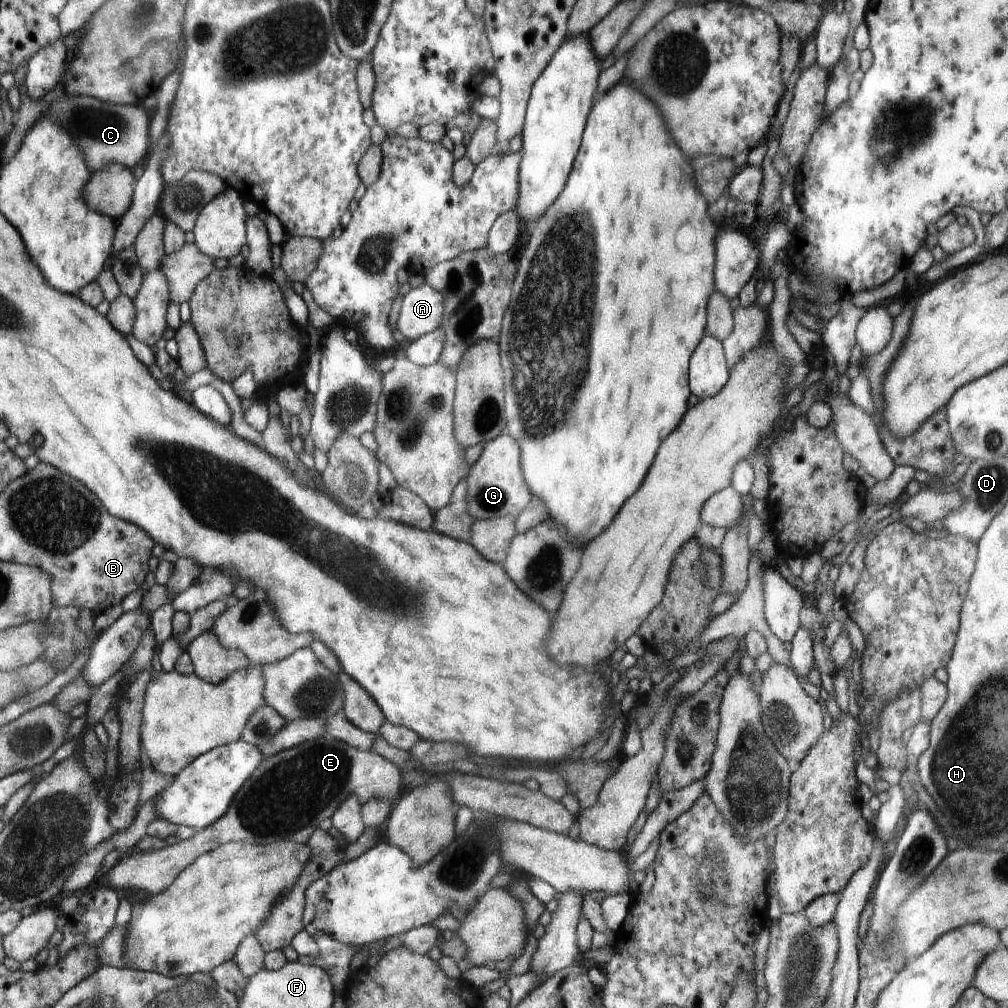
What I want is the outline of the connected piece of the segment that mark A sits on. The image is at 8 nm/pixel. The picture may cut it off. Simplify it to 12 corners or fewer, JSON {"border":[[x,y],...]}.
{"border":[[424,284],[402,296],[395,315],[404,338],[440,328],[445,295]]}

